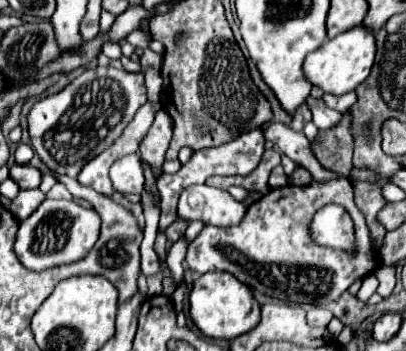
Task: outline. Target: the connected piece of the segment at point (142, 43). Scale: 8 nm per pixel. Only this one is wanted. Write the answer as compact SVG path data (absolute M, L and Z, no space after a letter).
M140 30L130 33L126 40L137 49L144 50L149 46L149 36L143 34Z

